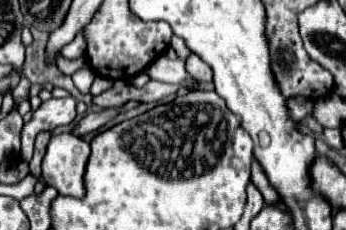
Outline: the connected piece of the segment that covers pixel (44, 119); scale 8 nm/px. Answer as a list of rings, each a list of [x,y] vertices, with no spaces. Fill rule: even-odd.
[[[51,98],[43,102],[33,118],[21,130],[21,160],[29,162],[33,156],[33,142],[39,132],[53,130],[63,124],[71,124],[75,120],[75,100],[73,98]]]

